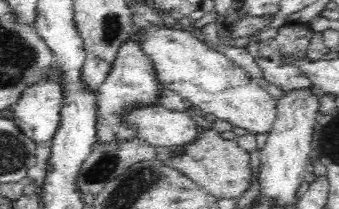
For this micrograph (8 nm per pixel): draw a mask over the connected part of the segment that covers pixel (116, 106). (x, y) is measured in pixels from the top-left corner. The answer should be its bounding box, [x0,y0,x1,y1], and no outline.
[95,31,162,142]

